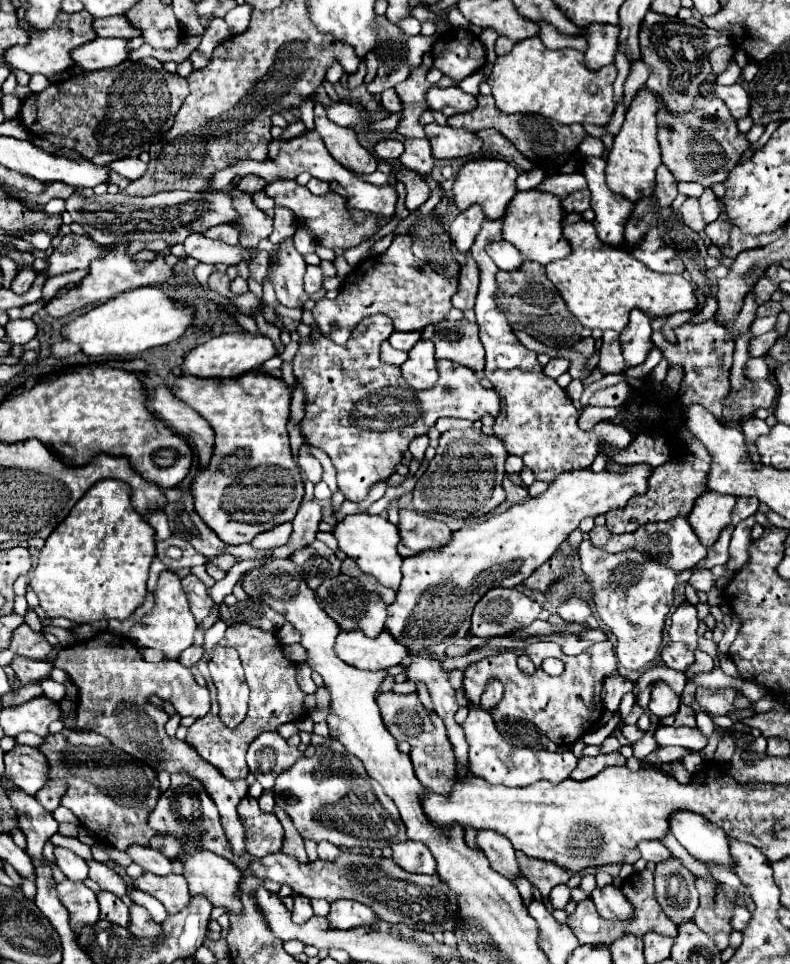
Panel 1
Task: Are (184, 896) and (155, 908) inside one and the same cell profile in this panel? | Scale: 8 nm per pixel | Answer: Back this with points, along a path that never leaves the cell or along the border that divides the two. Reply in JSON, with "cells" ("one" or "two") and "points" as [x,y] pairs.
{"cells":"two","points":[[133,885],[138,890],[159,900],[166,907],[166,912],[169,915]]}

